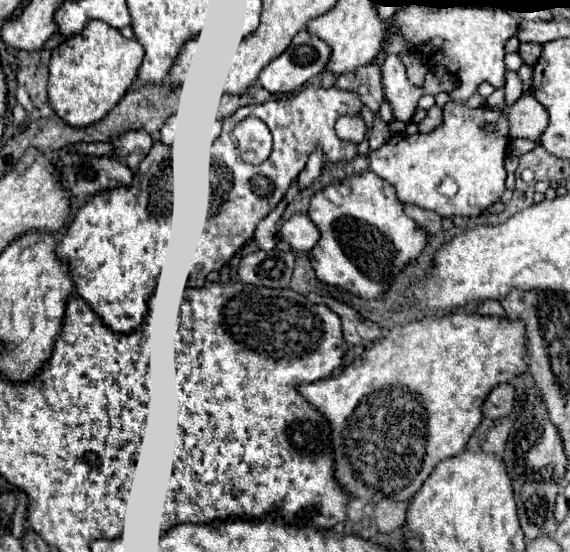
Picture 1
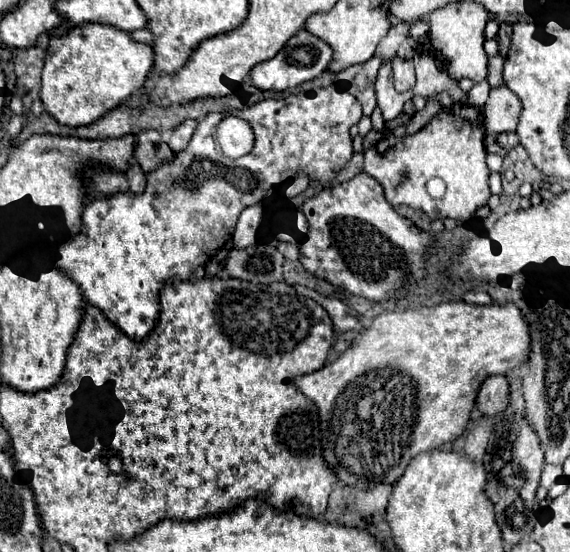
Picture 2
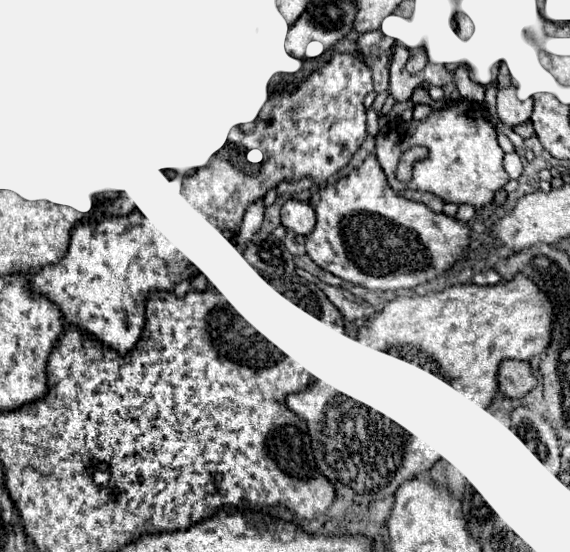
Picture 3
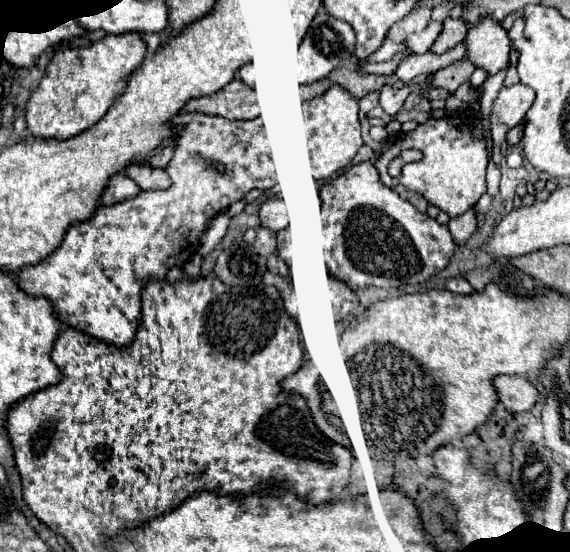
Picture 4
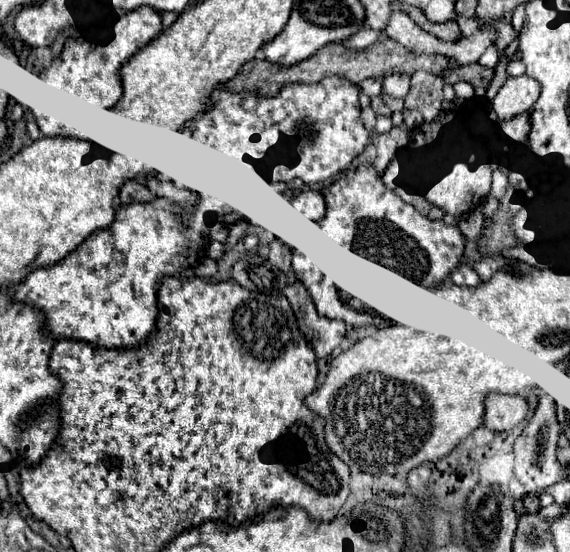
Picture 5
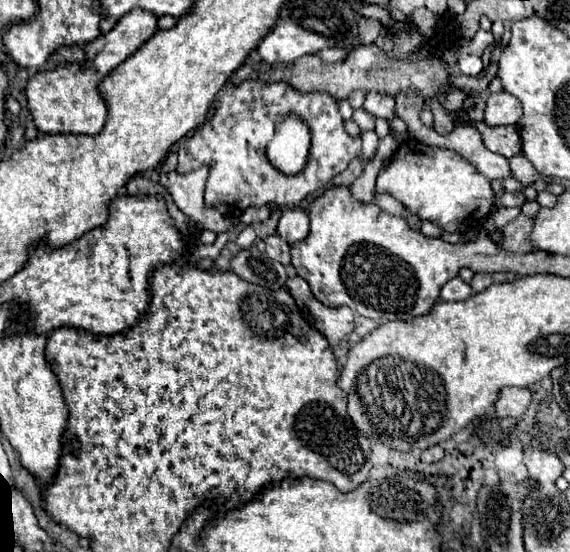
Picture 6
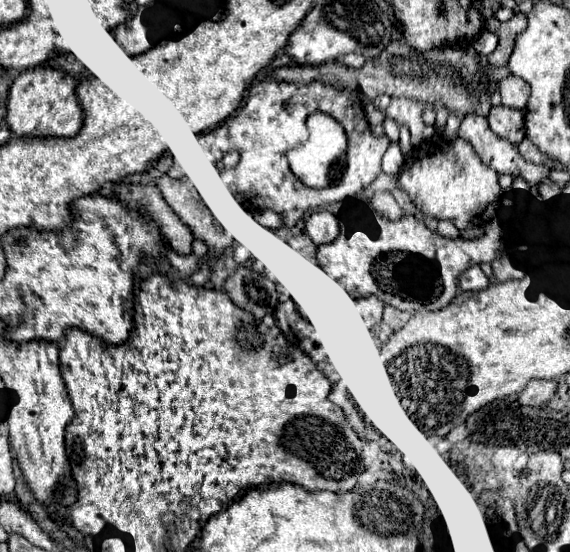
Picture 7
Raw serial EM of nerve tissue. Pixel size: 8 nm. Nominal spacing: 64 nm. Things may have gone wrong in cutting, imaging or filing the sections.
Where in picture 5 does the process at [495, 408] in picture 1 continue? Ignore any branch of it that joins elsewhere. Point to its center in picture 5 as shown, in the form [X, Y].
[502, 413]

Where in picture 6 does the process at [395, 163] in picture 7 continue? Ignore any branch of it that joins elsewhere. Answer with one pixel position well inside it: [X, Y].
[370, 141]

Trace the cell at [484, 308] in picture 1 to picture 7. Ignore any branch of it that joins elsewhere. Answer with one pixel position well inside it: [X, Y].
[474, 279]

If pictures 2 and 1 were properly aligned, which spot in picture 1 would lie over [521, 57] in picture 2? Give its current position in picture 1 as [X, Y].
[548, 68]

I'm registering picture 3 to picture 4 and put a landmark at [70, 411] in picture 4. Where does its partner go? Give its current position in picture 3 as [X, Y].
[64, 426]

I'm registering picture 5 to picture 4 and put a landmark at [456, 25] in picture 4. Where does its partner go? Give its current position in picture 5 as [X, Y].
[462, 9]

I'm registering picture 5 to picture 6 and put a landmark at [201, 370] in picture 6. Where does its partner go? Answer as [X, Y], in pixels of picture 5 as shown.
[200, 388]

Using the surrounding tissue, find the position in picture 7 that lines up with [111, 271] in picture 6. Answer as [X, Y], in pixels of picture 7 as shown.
[105, 276]

